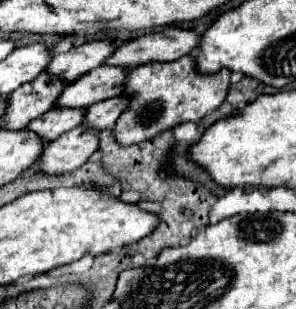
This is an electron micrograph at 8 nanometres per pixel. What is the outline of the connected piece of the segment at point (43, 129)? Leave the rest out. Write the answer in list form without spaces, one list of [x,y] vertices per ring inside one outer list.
[[[52,108],[52,112],[44,112],[32,124],[26,126],[26,130],[40,136],[44,142],[56,140],[56,136],[62,136],[70,128],[80,126],[80,120],[84,118],[84,110],[78,108]]]

